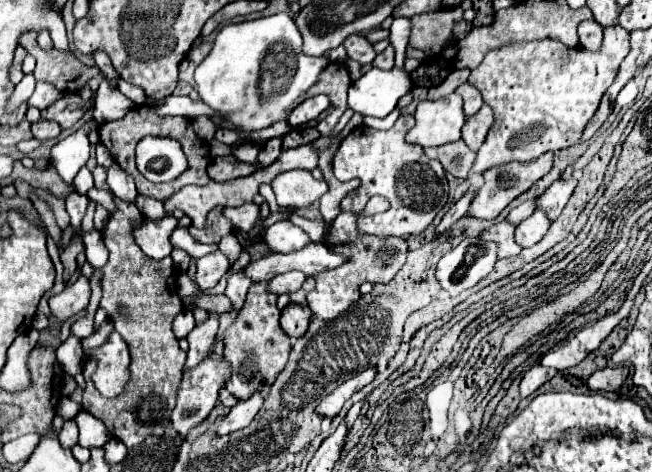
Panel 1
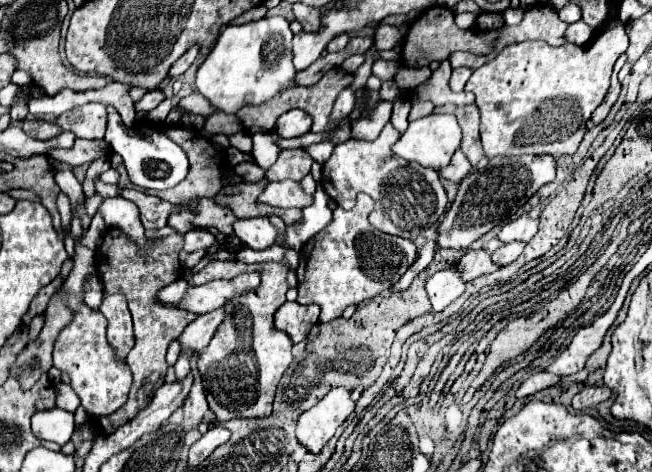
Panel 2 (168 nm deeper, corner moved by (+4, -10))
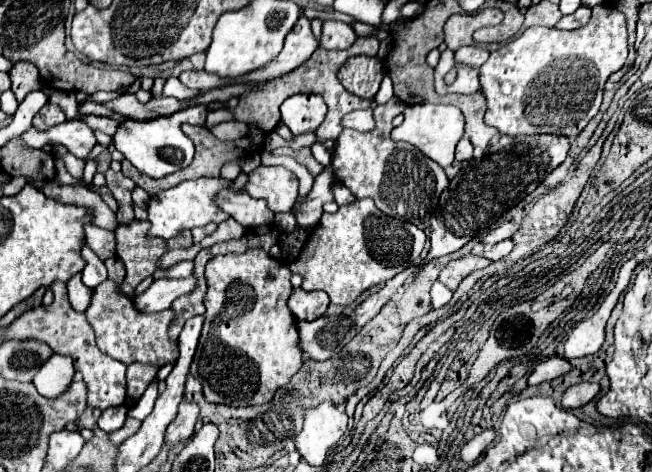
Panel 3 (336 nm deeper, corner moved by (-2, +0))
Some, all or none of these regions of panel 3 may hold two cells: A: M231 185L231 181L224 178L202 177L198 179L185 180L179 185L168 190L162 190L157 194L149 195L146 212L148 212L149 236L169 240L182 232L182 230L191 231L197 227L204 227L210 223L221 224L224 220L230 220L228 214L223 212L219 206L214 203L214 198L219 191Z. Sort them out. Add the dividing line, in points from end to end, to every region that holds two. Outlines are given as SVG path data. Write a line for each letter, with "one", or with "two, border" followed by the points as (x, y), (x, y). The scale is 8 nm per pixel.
A: one

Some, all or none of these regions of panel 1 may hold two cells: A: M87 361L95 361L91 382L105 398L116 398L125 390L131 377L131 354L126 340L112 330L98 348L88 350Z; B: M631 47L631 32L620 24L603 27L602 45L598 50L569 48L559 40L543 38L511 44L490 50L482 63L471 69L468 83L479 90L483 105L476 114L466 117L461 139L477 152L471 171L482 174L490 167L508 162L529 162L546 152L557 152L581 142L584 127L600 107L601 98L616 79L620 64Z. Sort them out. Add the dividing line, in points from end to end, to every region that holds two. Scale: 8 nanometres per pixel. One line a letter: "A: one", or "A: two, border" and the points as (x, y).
A: one
B: two, border (483, 103), (491, 109), (493, 121), (477, 151)

